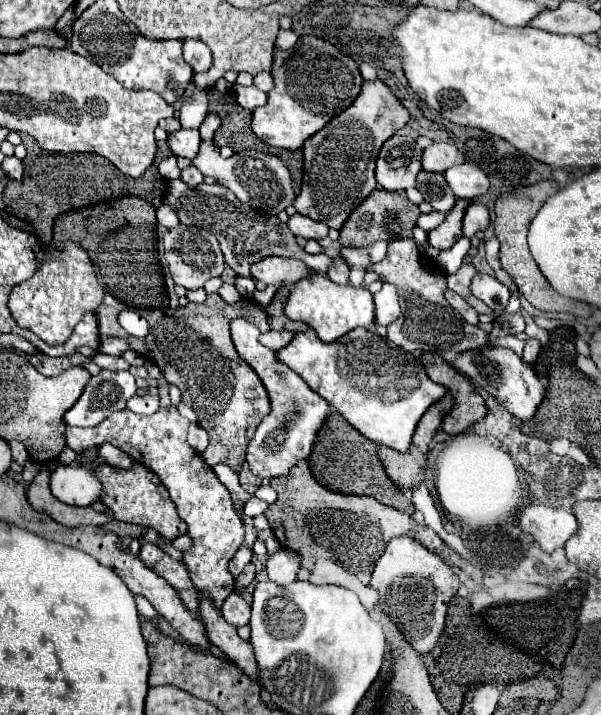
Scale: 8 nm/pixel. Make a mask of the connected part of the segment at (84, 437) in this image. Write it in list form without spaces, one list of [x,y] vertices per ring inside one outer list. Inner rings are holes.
[[[128,408],[110,414],[94,428],[66,426],[66,446],[74,452],[84,452],[100,444],[114,444],[124,450],[132,460],[148,466],[160,478],[170,492],[172,502],[178,508],[180,518],[188,524],[188,536],[192,538],[190,550],[184,554],[186,568],[194,576],[194,586],[204,592],[220,610],[222,602],[234,592],[234,578],[228,572],[228,562],[244,542],[244,524],[232,508],[230,492],[216,478],[212,468],[200,458],[200,454],[186,442],[190,422],[180,416],[178,408],[160,408],[152,416],[140,416]]]

